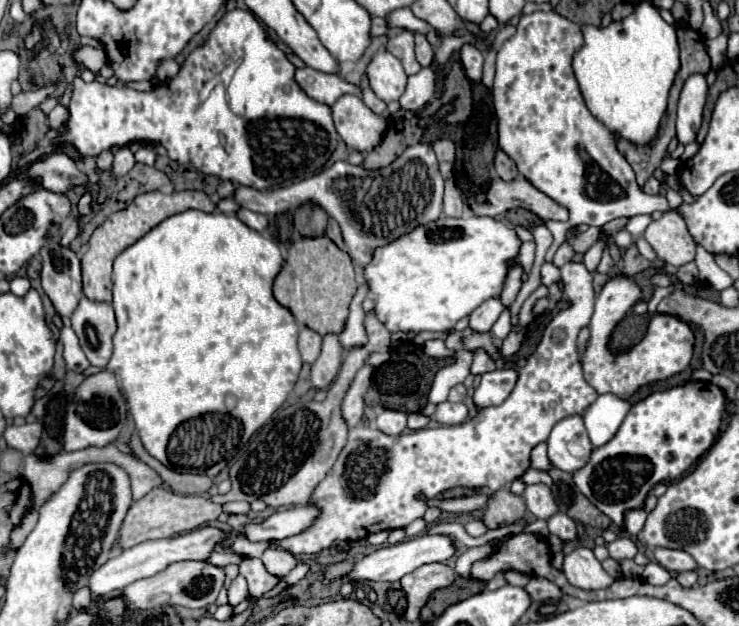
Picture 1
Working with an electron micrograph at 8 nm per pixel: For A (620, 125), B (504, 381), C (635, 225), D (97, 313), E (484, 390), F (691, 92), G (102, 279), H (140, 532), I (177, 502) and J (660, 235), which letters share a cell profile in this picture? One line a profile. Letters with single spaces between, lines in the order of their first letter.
A
B E
C
D
F
G
H I
J

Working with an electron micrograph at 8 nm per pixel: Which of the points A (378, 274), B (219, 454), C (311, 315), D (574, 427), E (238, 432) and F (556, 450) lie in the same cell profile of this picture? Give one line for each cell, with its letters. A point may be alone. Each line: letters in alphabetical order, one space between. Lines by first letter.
A
B E
C
D F

